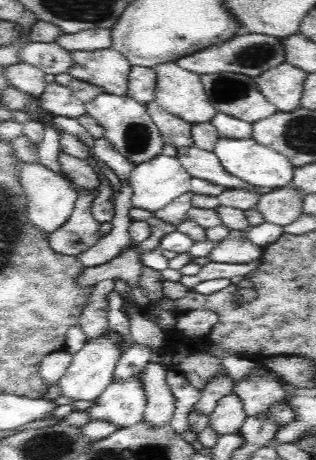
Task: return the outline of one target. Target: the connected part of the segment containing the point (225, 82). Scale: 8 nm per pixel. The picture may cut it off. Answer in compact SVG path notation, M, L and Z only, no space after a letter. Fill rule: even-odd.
M240 73L201 74L209 103L220 112L246 122L264 120L279 110L258 90L256 81Z

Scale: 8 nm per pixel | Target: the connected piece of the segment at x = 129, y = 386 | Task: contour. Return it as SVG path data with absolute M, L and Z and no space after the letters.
M142 373L130 380L110 383L87 411L89 421L113 422L119 429L142 422L148 402L142 386Z

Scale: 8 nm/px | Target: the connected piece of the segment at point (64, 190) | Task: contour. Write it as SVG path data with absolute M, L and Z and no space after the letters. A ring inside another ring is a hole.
M19 160L19 182L26 193L26 212L29 226L52 234L62 226L75 208L77 192L72 189L66 177L46 168L39 163L28 163Z

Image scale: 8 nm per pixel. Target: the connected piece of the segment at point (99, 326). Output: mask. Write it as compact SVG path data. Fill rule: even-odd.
M114 279L102 280L90 290L89 304L80 316L79 325L88 341L92 341L105 335L111 330L108 323L107 296L114 291Z

